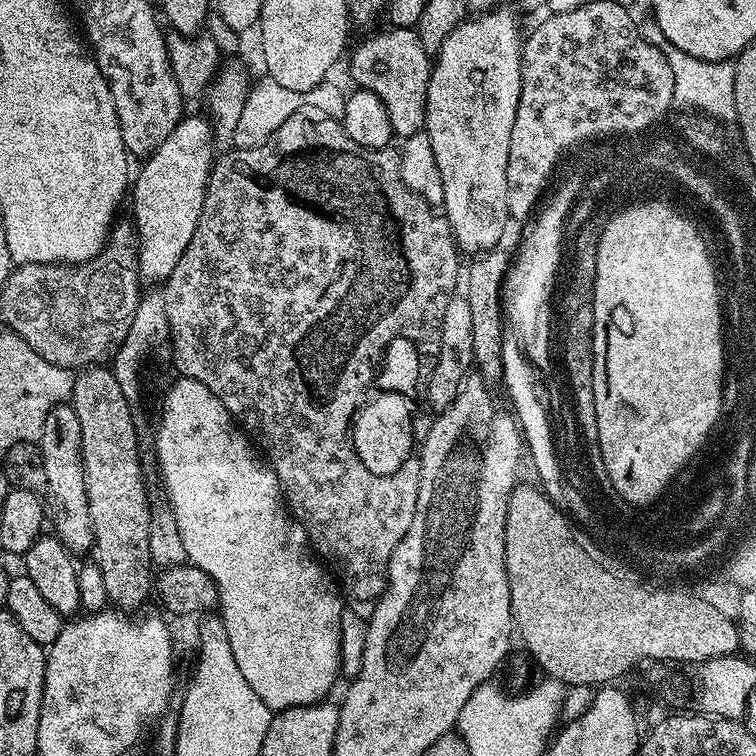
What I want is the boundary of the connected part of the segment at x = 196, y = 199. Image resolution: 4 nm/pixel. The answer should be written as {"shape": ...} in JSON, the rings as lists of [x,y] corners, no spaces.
{"shape":[[[185,115],[174,126],[170,138],[162,142],[151,156],[143,161],[140,173],[135,173],[130,188],[132,216],[136,237],[140,239],[138,266],[141,281],[156,286],[168,279],[178,266],[178,258],[186,254],[198,218],[202,218],[202,202],[208,189],[208,175],[212,173],[214,155],[214,124],[211,119]]]}

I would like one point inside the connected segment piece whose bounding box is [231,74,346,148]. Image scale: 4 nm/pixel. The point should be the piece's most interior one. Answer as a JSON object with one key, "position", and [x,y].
{"position":[267,104]}

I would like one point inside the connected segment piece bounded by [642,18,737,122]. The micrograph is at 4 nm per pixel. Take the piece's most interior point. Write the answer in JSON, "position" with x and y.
{"position":[706,87]}

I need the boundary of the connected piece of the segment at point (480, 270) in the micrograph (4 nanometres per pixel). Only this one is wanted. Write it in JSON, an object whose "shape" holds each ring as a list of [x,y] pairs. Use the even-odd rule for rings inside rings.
{"shape":[[[493,250],[475,257],[472,265],[467,265],[468,289],[466,295],[470,302],[470,314],[474,337],[472,363],[479,377],[489,386],[500,386],[504,382],[502,370],[502,342],[506,331],[504,309],[500,303],[500,290],[504,286],[504,276],[508,273],[509,253]]]}

